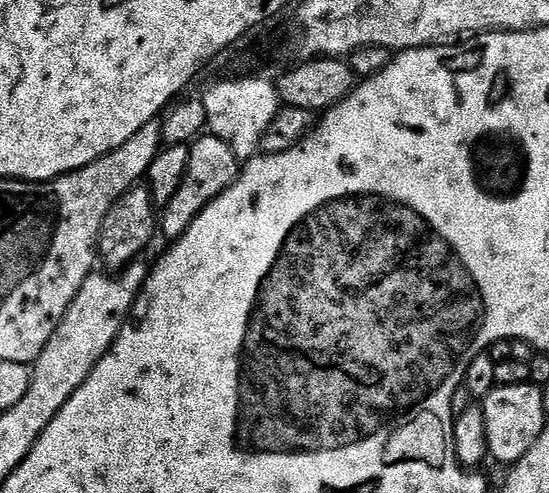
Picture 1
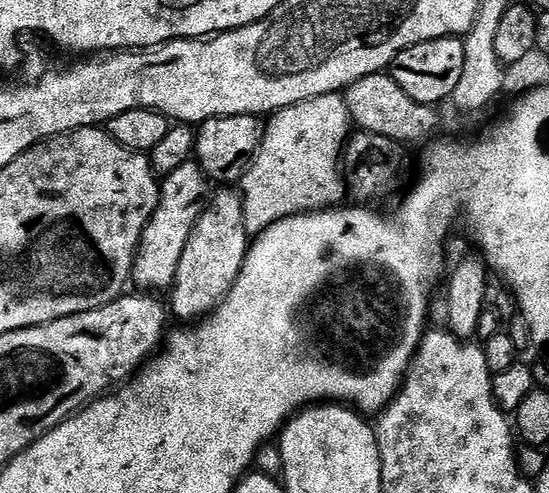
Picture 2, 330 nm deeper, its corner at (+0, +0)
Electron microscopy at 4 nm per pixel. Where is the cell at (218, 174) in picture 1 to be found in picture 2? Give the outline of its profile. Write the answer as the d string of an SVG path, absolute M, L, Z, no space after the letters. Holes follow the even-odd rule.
M220 191L224 192L205 203L186 242L186 250L182 250L182 258L178 258L176 279L170 289L170 312L180 322L196 322L216 311L230 294L250 247L250 234L244 225L244 203L239 191Z

